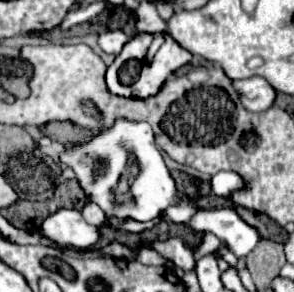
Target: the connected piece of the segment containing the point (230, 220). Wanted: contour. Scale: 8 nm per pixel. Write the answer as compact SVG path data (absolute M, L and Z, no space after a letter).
M231 208L197 210L189 220L189 228L201 234L215 234L237 258L247 256L261 238L257 230L247 226Z

